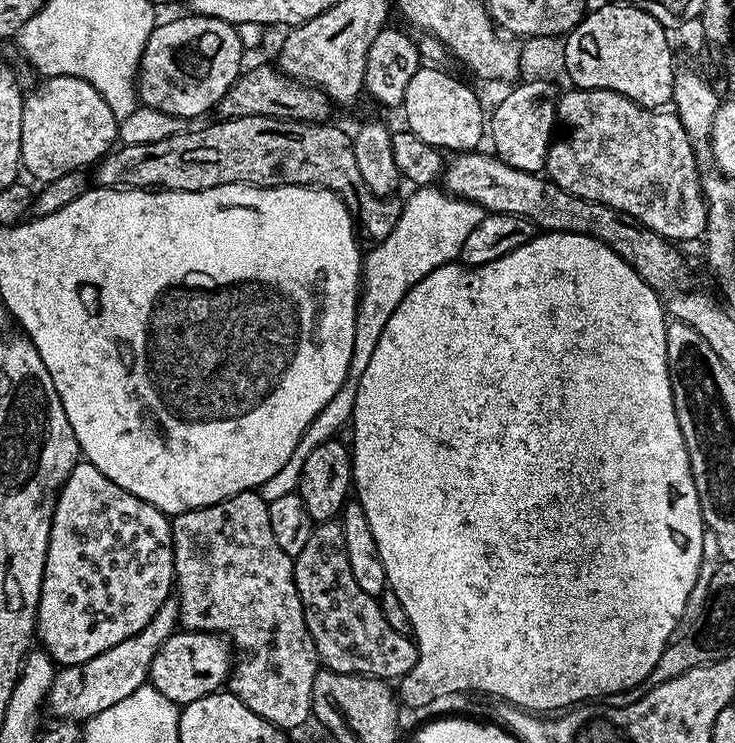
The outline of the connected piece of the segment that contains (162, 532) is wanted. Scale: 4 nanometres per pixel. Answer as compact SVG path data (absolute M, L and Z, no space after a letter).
M77 462L74 470L66 478L66 482L60 488L60 496L56 500L56 509L54 518L50 526L50 542L46 550L46 566L44 567L44 577L42 578L42 590L40 591L40 601L36 611L36 635L35 639L42 643L43 651L52 657L57 665L67 666L69 664L81 664L90 662L90 658L98 658L110 646L118 646L126 638L138 634L154 618L154 614L169 599L170 593L174 588L174 573L176 563L172 560L172 525L169 517L155 508L153 504L147 504L142 498L122 490L102 470L98 470L92 464L87 462Z

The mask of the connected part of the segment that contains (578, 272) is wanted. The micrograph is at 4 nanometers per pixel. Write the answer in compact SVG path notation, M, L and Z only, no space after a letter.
M573 232L537 234L522 246L518 246L518 250L510 250L510 254L489 264L444 264L438 270L426 274L422 282L415 284L406 294L406 298L402 298L394 314L390 314L390 322L386 322L374 350L367 353L368 365L360 372L360 381L356 384L356 398L351 401L353 412L350 419L350 451L355 499L366 514L366 522L370 522L370 530L374 530L374 542L378 546L378 554L386 570L388 588L394 594L398 594L398 602L402 602L403 608L406 609L418 653L416 665L398 681L398 696L405 705L408 703L412 708L424 708L443 696L454 695L455 692L485 692L488 696L497 696L497 701L507 702L533 714L556 714L561 710L580 706L583 700L592 700L595 696L608 696L611 692L620 692L623 688L634 687L635 684L643 685L647 681L650 670L654 670L654 662L662 658L664 649L673 639L676 623L682 618L682 610L686 610L686 598L690 598L690 590L694 590L698 566L702 562L702 534L705 530L690 458L672 401L672 383L668 377L666 350L667 333L666 308L656 289L651 288L625 260L618 258L614 250L610 250L594 238Z

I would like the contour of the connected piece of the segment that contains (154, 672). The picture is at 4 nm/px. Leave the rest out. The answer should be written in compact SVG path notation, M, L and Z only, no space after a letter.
M177 630L154 654L154 662L148 671L148 680L153 688L178 706L194 702L208 696L211 692L221 691L229 679L234 663L230 644L223 635L215 632L189 632Z

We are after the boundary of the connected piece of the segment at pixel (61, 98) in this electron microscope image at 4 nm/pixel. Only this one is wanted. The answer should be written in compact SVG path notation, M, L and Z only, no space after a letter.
M50 76L43 83L40 92L25 99L22 114L22 168L39 182L77 171L83 160L95 165L113 151L118 127L115 114L90 82L73 76Z

